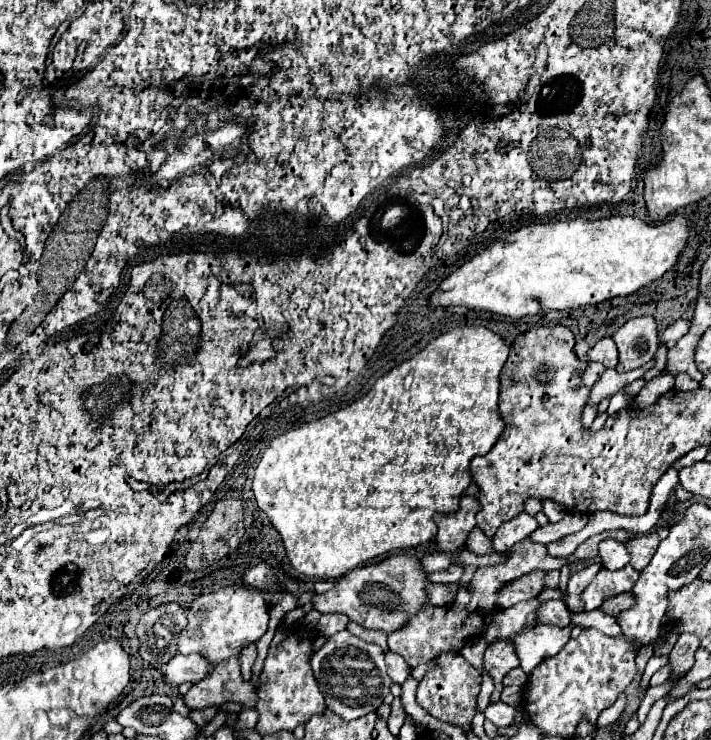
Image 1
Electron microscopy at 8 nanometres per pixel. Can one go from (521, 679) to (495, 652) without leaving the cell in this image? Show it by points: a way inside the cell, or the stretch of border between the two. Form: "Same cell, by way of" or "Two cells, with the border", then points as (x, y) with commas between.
Two cells, with the border (503, 687), (503, 680), (505, 676), (509, 673), (509, 671), (519, 666)

